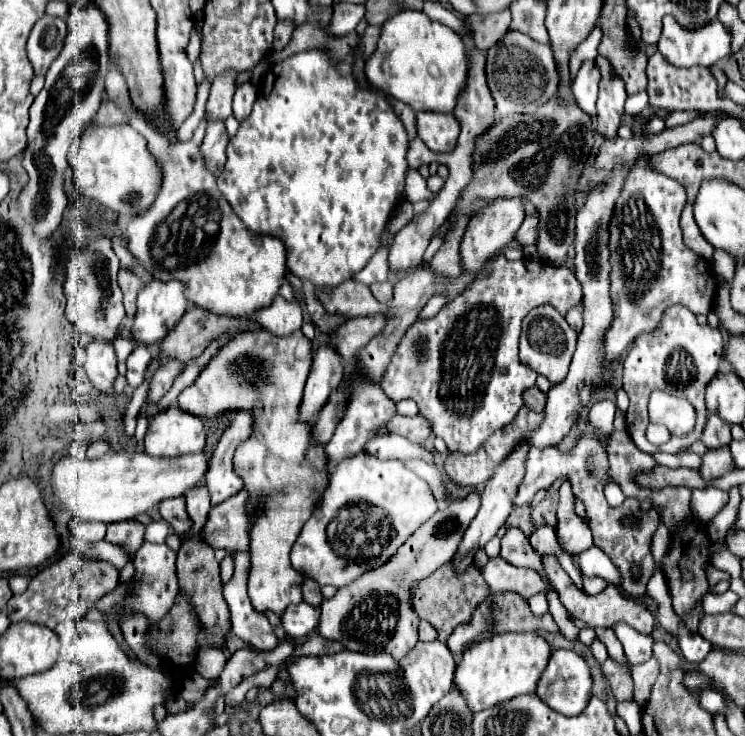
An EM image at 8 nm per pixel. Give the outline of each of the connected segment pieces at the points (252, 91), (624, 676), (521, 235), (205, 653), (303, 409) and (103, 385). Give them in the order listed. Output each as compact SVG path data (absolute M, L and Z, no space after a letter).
M242 82L238 86L238 90L234 94L234 104L232 104L234 116L238 122L242 122L250 114L256 96L258 96L258 86L252 86L250 82Z
M608 658L602 664L602 672L612 686L612 692L618 702L634 700L634 682L630 676L630 664L618 664L616 660Z
M536 212L534 214L530 214L530 216L526 216L526 220L524 220L524 224L520 226L520 230L518 230L518 234L516 234L516 240L522 244L522 246L530 246L530 244L536 244L536 238L538 238L538 216L536 216Z
M202 648L202 652L198 652L196 656L196 670L206 678L206 680L214 680L220 676L220 672L226 666L226 656L222 650L214 650L214 648Z
M322 346L314 354L314 364L306 380L304 398L298 410L300 422L312 422L322 406L328 402L330 392L342 380L342 358L332 346Z
M92 340L84 350L82 366L90 382L94 384L94 388L98 388L102 394L112 394L112 384L114 384L114 378L118 376L112 342Z

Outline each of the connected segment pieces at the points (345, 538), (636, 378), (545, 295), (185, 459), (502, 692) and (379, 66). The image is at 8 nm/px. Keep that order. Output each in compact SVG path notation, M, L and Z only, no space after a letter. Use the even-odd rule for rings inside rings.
M360 452L342 460L330 476L328 488L292 546L292 566L302 576L314 578L320 586L348 586L360 574L388 562L436 510L430 486L404 468L400 460L378 460ZM346 510L356 512L350 518Z
M684 306L668 308L664 312L664 316L662 316L662 322L660 322L658 330L648 332L648 334L640 334L636 338L636 342L632 344L632 348L628 350L628 356L624 360L622 388L630 396L630 408L628 408L628 414L626 414L626 430L628 430L628 434L634 440L638 450L642 450L646 454L656 454L656 452L678 454L680 450L690 448L696 440L702 438L702 430L704 430L706 420L708 420L708 410L706 410L706 402L704 402L704 390L706 390L706 384L718 372L722 354L724 354L724 342L722 342L720 330L712 330L708 324L700 326L696 322L696 316ZM670 368L674 368L672 370L674 374L668 374ZM656 388L672 392L676 396L688 398L694 404L696 412L698 412L696 428L688 436L670 438L662 446L654 446L654 444L650 444L646 440L646 428L648 428L646 404L648 404L650 392L656 390Z
M496 254L486 268L488 270L484 270L460 298L454 298L434 318L418 320L410 326L396 346L380 382L392 402L412 398L418 404L418 414L428 418L432 432L444 438L448 450L462 454L476 452L484 438L512 422L524 404L524 390L536 384L538 374L518 360L518 338L524 316L538 304L554 304L560 314L566 314L572 306L578 306L582 298L580 282L574 278L574 272L564 266L558 268L530 258L508 260L504 254Z
M202 450L200 454L184 454L176 458L156 458L146 452L108 452L102 458L84 460L84 462L74 460L72 456L66 456L52 470L54 494L62 502L64 510L76 518L100 520L106 524L120 522L120 520L132 520L138 514L150 514L154 508L158 508L162 500L184 496L188 490L192 490L206 474L210 458L212 458L212 452L208 450Z
M538 632L494 634L486 640L472 644L464 652L462 662L458 662L456 666L454 684L466 696L470 710L480 712L492 708L494 704L512 700L514 696L534 694L536 684L542 672L546 670L550 654L552 654L550 644Z
M406 10L390 18L382 26L382 36L378 40L378 48L372 58L366 62L366 78L372 86L382 90L384 94L410 104L416 112L454 112L460 94L464 92L470 70L470 54L464 40L450 30L448 26L430 20L424 12Z

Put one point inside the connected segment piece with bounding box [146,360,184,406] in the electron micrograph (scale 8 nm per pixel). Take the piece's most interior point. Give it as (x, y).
(161, 381)

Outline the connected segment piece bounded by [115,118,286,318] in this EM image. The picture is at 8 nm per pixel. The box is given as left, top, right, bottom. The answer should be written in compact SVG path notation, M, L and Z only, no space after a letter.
M132 120L132 128L146 138L148 150L160 160L164 184L146 214L130 220L119 216L115 223L120 234L130 238L134 258L152 278L162 282L180 280L186 284L188 302L212 314L244 318L270 306L278 294L286 278L286 254L280 238L246 230L228 200L220 194L216 176L204 166L204 156L200 154L206 124L202 120L188 142L168 142L168 138L152 130L144 120Z

